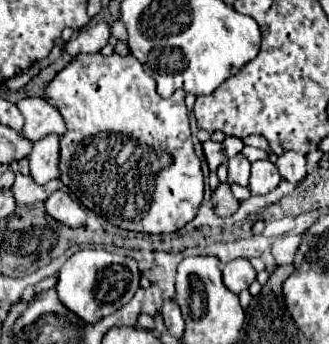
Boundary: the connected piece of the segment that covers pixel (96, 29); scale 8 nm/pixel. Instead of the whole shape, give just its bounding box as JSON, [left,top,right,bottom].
[64,20,112,56]

